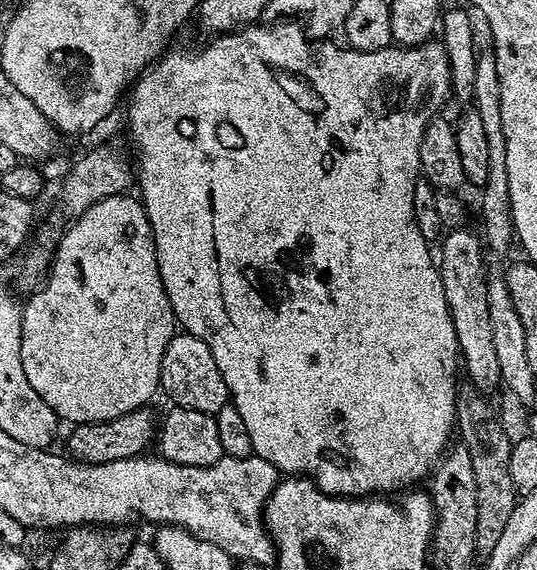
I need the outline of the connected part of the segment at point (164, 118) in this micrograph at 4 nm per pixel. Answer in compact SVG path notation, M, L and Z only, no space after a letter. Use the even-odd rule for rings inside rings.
M256 22L233 32L216 35L204 48L199 48L196 52L168 51L140 76L130 89L131 144L135 147L133 160L137 165L137 188L139 184L140 192L138 195L141 197L143 209L149 218L161 282L165 286L165 294L173 306L173 314L178 327L186 335L201 338L201 342L205 342L205 346L209 346L209 350L213 354L213 362L217 362L217 370L221 370L221 378L225 378L230 403L234 404L237 414L241 414L241 419L244 420L245 426L249 430L254 455L269 462L273 467L279 469L280 473L286 474L288 477L306 476L326 496L375 498L380 494L395 494L400 490L410 489L412 486L418 485L415 484L418 480L426 481L432 475L433 469L439 463L443 453L447 451L449 447L447 439L453 436L453 429L456 427L455 397L461 387L459 343L457 334L453 330L453 318L449 314L449 306L445 302L445 290L441 287L441 278L432 245L421 234L421 230L417 230L415 207L413 206L413 190L415 183L421 178L419 167L421 138L425 134L425 126L429 126L429 122L434 116L440 115L442 108L439 107L446 102L447 96L449 100L452 95L451 71L447 51L439 42L416 44L413 48L392 46L372 52L358 52L356 48L350 46L338 48L337 45L331 43L335 42L309 39L306 31L295 22Z

